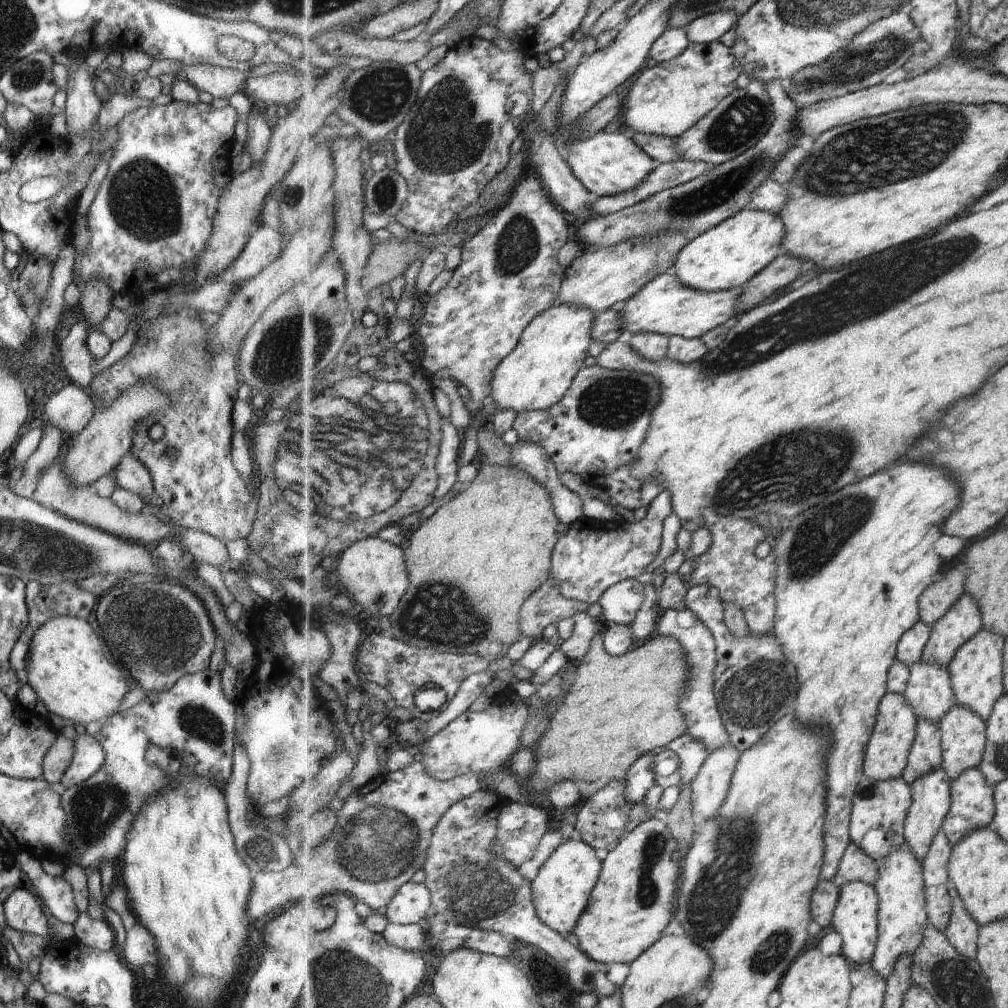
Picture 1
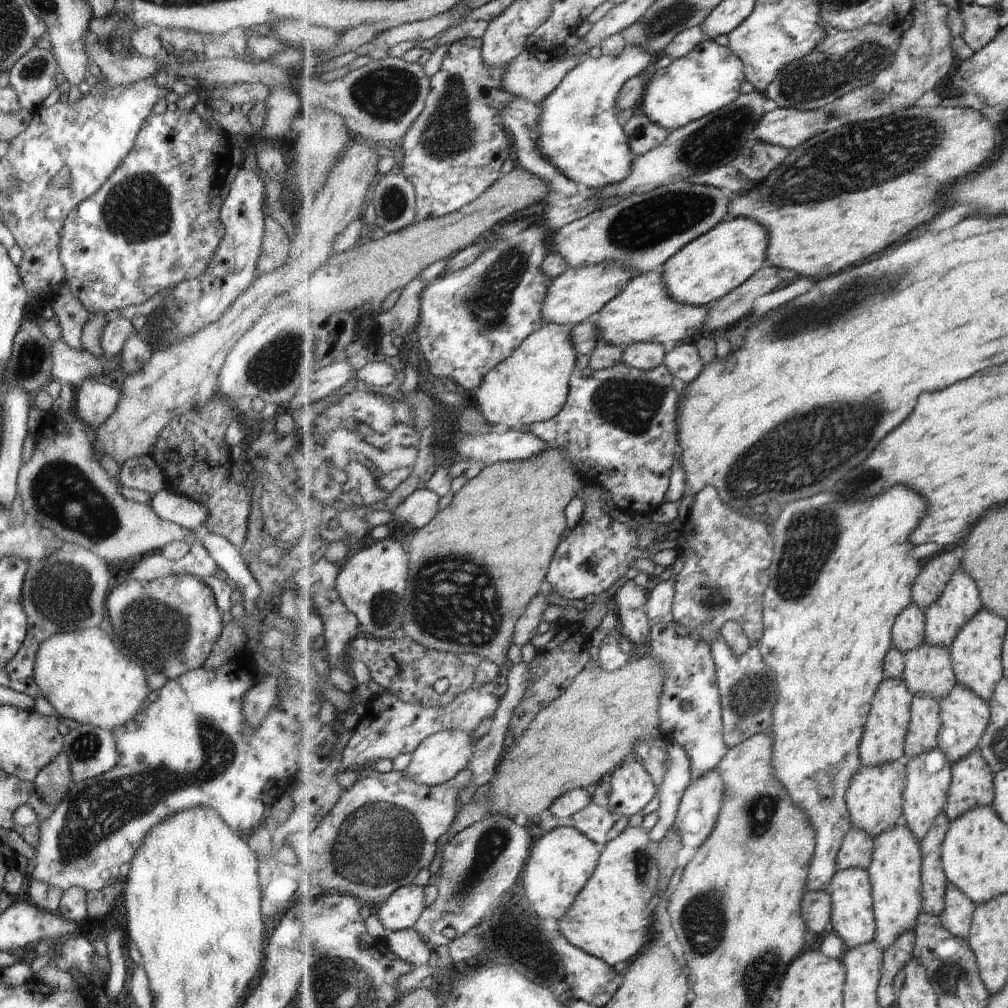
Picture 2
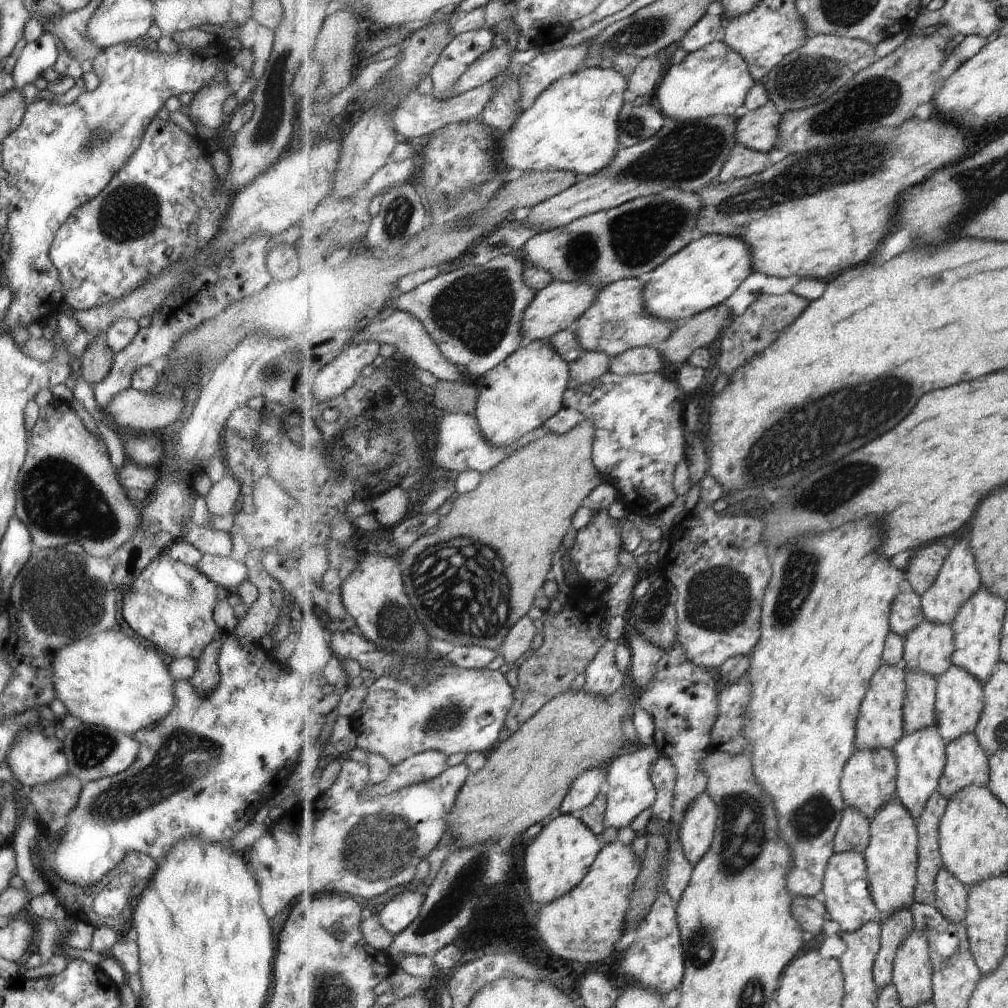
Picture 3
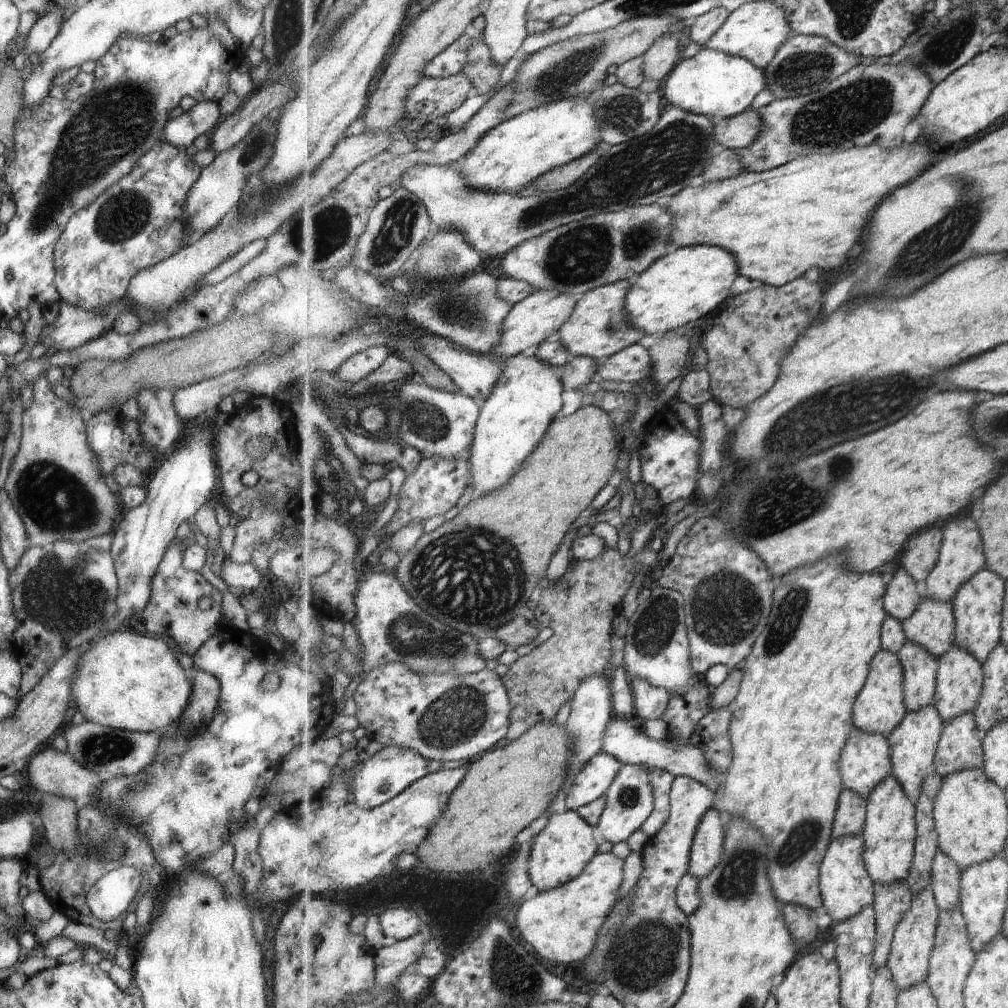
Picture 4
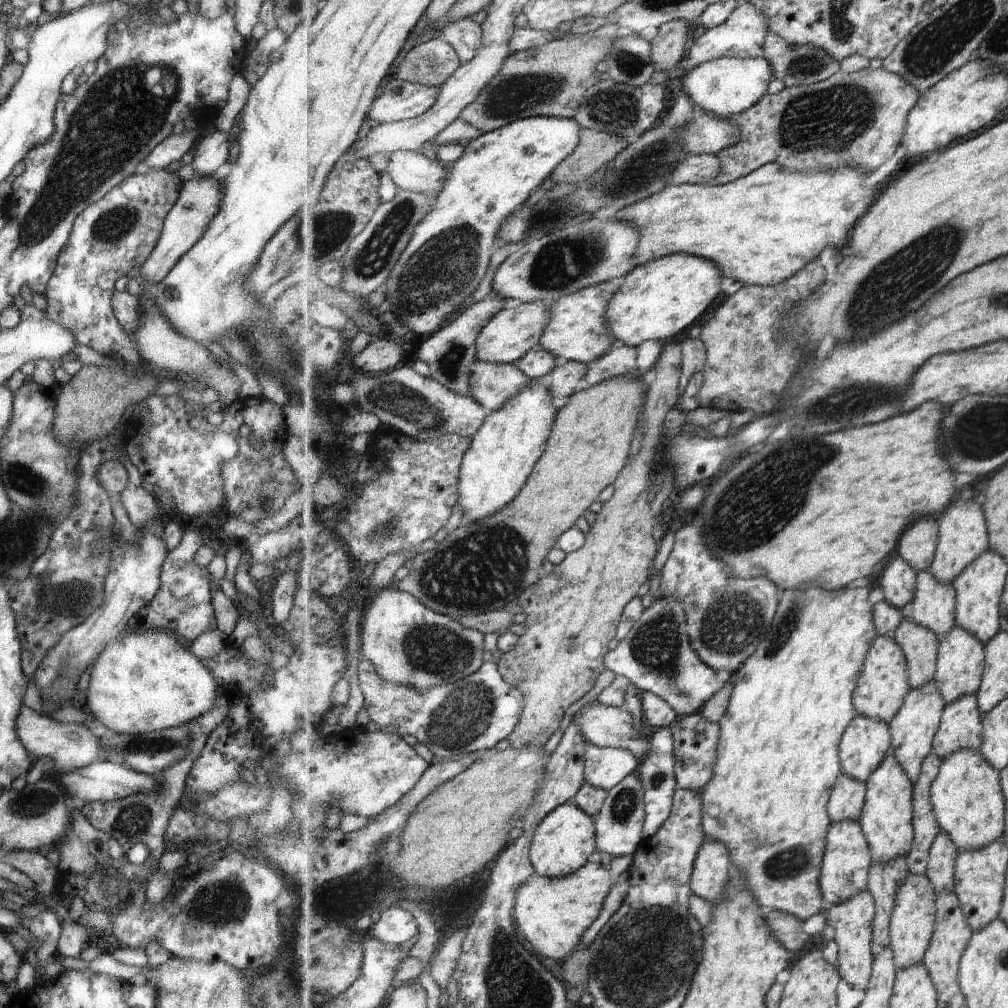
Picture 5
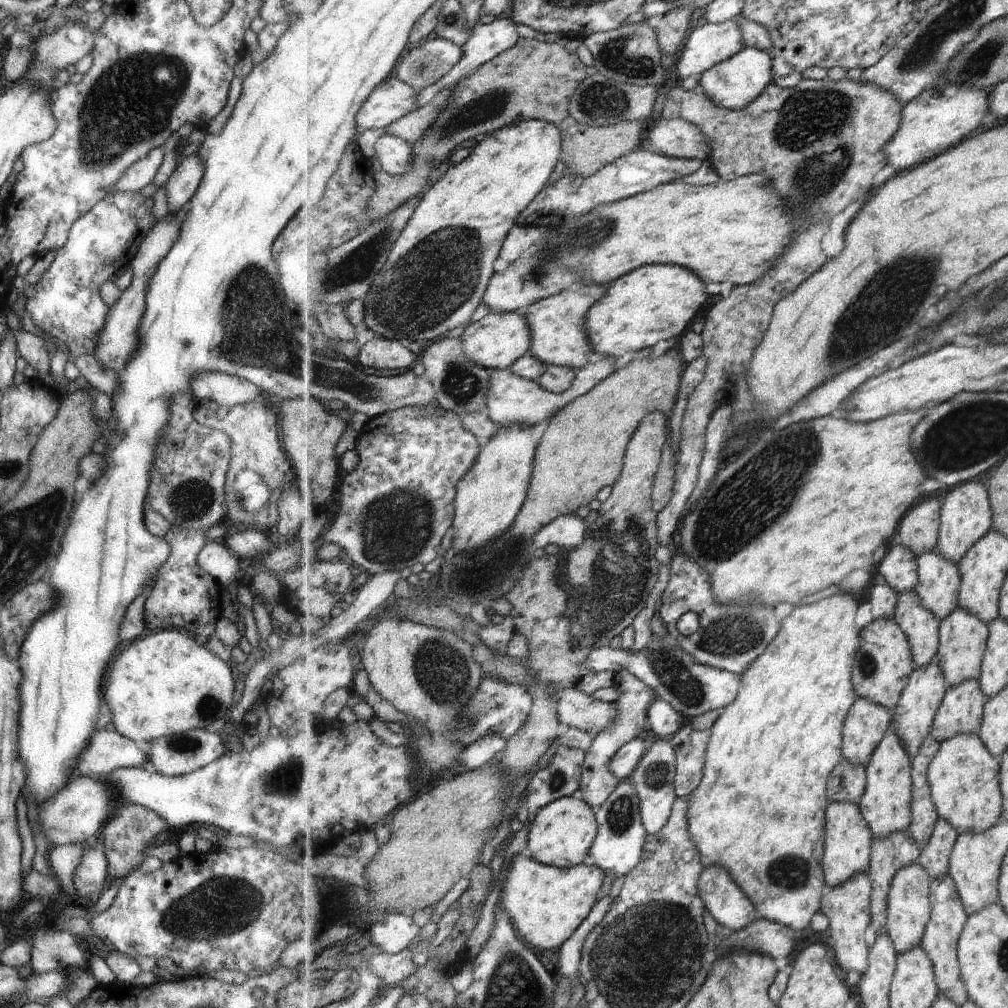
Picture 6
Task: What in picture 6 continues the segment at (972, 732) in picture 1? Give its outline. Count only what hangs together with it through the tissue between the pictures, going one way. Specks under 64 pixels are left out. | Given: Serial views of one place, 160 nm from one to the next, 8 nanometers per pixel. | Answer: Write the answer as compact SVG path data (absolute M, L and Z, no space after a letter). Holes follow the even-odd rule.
M960 606L940 622L940 650L937 660L949 687L959 686L965 681L980 680L989 635L989 625Z

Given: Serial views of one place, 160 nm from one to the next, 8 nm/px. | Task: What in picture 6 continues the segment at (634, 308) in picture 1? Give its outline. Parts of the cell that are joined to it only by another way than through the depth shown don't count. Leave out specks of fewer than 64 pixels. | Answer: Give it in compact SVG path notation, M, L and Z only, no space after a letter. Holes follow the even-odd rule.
M581 284L581 286L561 291L559 294L540 300L523 310L532 328L532 348L527 355L514 362L509 368L516 375L536 381L548 365L582 369L594 359L595 352L588 335L588 312L607 293L603 285Z

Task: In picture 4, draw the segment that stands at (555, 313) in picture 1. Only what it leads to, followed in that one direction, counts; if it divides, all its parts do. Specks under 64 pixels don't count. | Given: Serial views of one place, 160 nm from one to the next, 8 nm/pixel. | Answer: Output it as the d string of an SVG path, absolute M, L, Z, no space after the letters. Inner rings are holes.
M532 351L519 353L504 360L503 372L491 390L491 394L484 400L476 424L475 440L469 460L472 468L470 485L474 496L496 491L518 473L521 465L527 462L531 453L544 440L555 414L563 408L563 398L561 398L563 390L564 382L556 367L546 363Z

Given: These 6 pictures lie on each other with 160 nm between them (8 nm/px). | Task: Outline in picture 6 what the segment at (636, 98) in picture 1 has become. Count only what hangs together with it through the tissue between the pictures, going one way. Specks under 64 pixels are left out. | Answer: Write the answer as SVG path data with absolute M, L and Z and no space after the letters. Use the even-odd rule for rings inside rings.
M745 47L739 54L705 71L697 85L717 106L734 111L743 110L763 95L765 89L773 83L775 78L773 59L767 51Z

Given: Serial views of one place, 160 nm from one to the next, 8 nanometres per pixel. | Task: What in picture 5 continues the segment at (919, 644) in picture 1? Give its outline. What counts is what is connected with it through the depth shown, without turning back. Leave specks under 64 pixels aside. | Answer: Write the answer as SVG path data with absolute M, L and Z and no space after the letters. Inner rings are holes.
M895 554L883 564L885 570L881 578L884 598L899 610L915 598L918 572L901 556Z

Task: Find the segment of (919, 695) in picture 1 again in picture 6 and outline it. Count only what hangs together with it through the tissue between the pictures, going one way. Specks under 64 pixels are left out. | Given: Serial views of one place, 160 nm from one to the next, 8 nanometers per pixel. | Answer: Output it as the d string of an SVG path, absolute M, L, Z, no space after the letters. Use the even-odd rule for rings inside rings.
M935 549L916 558L918 564L919 584L916 593L921 604L929 609L939 620L945 620L957 607L960 606L961 575L960 567L949 562Z

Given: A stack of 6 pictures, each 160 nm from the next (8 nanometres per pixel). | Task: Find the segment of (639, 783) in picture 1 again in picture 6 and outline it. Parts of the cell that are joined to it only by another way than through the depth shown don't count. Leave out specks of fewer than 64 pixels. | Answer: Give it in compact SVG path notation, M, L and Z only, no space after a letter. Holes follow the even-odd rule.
M629 778L621 781L608 801L596 811L598 835L590 854L595 860L595 865L600 866L604 872L613 872L614 876L625 878L639 864L649 835L642 819L637 789L631 784Z

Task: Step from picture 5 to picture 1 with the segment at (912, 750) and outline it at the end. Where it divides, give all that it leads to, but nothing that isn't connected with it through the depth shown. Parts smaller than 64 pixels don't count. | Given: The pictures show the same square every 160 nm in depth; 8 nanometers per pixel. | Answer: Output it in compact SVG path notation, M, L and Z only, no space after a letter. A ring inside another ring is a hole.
M942 768L924 775L912 785L912 808L906 818L906 842L913 854L922 862L928 857L937 833L943 830L944 822L952 808L952 785L949 775Z

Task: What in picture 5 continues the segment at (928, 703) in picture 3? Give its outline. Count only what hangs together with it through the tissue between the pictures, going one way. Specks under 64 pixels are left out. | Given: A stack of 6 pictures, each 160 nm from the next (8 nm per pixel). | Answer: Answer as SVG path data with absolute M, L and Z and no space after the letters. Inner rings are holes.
M904 619L892 637L908 658L910 686L920 689L933 682L936 678L941 638L931 629L907 619Z

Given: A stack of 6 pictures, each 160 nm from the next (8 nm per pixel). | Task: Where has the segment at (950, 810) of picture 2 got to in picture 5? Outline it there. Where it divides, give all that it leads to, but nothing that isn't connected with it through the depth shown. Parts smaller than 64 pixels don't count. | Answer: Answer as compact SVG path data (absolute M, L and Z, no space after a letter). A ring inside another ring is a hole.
M975 695L961 697L946 705L944 716L933 743L933 752L943 760L963 749L981 751L984 721Z

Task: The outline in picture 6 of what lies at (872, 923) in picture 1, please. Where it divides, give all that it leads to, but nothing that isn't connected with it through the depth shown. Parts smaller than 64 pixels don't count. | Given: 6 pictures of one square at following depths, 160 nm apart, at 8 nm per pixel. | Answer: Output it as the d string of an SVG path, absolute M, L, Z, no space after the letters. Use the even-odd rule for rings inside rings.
M830 803L826 814L827 833L824 869L831 889L844 885L858 874L869 872L872 860L873 831L858 805L853 803Z

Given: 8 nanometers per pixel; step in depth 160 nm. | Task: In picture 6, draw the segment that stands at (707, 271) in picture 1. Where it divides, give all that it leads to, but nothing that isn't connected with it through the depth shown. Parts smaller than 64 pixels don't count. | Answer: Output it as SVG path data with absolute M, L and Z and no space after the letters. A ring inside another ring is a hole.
M671 263L645 265L618 278L588 312L588 335L597 356L619 360L625 353L681 336L709 300L705 284L689 267Z

